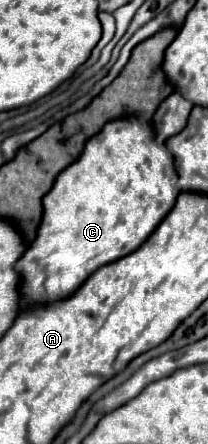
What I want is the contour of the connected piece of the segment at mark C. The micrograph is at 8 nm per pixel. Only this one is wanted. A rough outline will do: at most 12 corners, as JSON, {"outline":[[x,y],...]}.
{"outline":[[107,122],[43,198],[21,308],[67,298],[175,206],[153,124]]}

